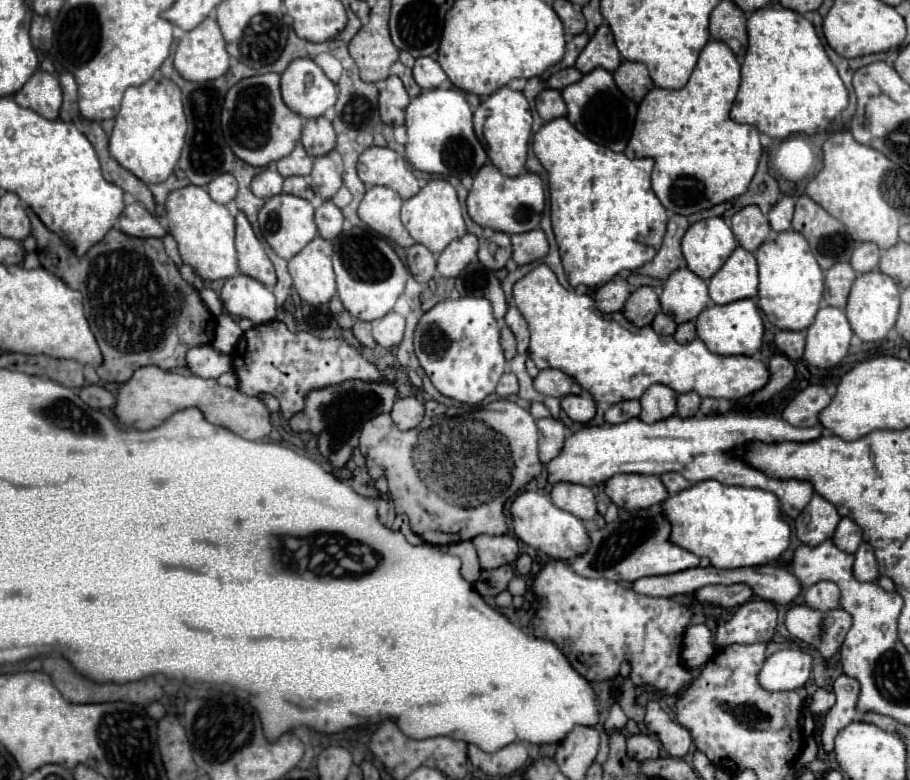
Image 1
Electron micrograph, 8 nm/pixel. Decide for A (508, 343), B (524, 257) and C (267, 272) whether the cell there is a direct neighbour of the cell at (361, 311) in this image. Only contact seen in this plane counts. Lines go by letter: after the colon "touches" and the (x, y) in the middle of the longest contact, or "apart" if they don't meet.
A: apart
B: apart
C: apart

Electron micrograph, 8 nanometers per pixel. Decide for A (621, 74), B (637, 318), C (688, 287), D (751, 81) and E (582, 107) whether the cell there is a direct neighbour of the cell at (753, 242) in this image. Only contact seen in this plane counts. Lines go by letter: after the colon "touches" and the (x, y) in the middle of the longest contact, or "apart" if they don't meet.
A: apart
B: apart
C: apart
D: apart
E: apart

